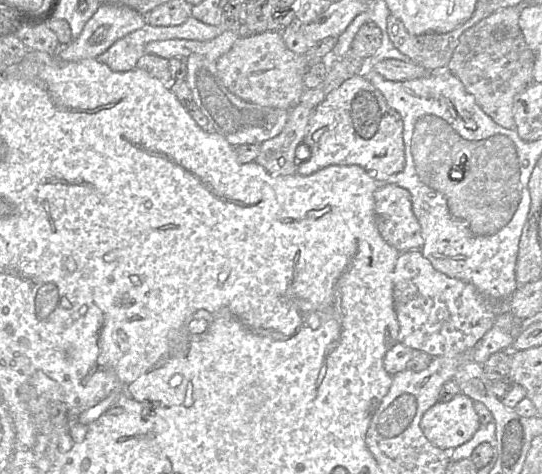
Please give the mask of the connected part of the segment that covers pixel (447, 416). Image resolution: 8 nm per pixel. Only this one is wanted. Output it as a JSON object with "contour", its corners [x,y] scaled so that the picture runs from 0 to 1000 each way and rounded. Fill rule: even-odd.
{"contour":[[[845,829],[825,848],[806,848],[786,865],[775,901],[804,943],[832,951],[865,930],[887,901],[875,846]]]}

